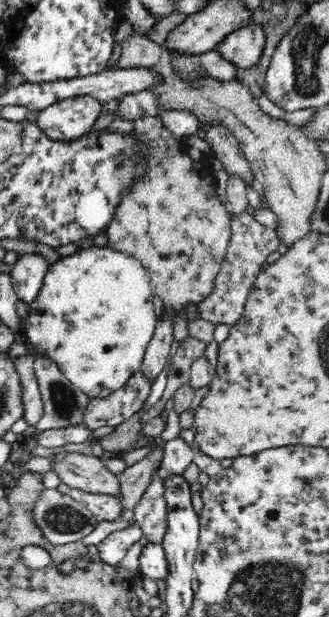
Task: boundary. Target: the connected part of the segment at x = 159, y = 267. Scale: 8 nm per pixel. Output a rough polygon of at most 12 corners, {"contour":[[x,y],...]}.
{"contour":[[156,116],[108,246],[181,314],[210,295],[232,213]]}

